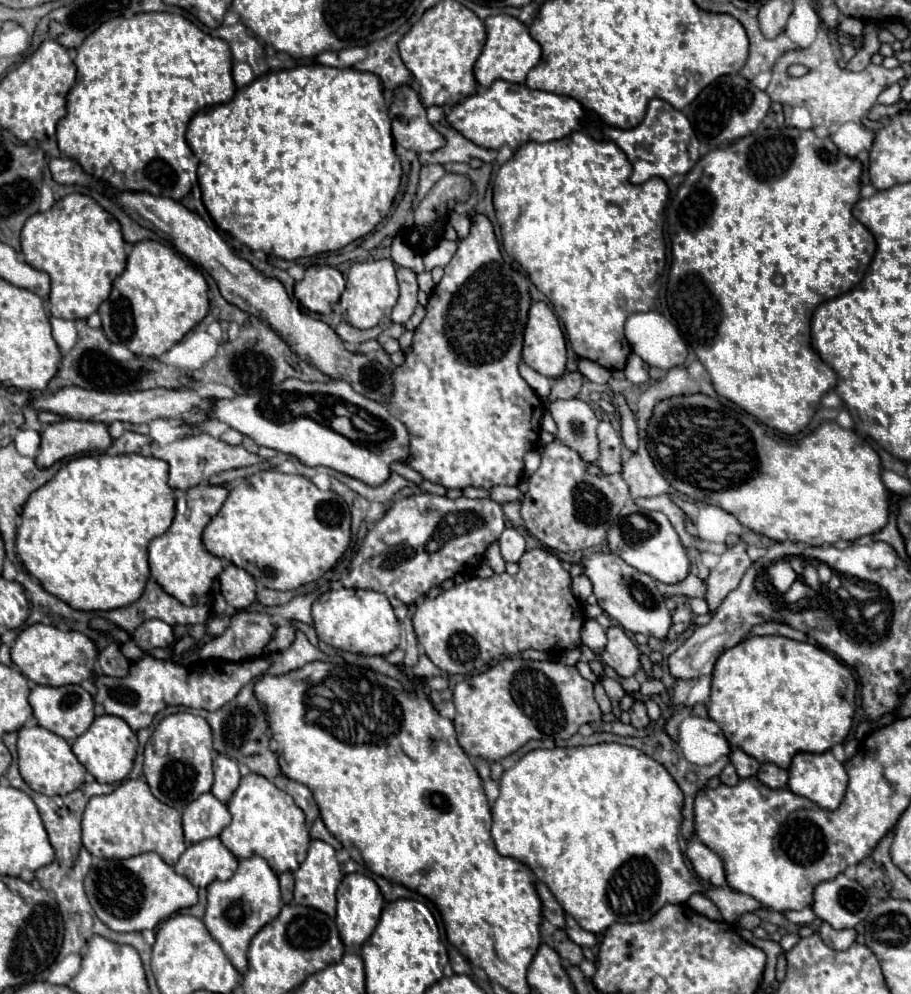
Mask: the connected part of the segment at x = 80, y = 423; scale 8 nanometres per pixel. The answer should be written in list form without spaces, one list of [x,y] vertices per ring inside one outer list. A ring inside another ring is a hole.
[[[66,418],[44,426],[40,436],[42,444],[40,444],[40,454],[36,456],[36,466],[40,468],[50,468],[54,462],[66,456],[92,452],[92,450],[104,452],[112,444],[108,426],[90,420]]]

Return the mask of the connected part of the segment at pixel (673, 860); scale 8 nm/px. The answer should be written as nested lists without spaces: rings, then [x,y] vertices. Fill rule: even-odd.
[[[594,744],[594,746],[574,746],[574,748],[552,748],[552,750],[532,750],[526,756],[522,756],[512,768],[508,768],[502,778],[500,778],[500,796],[492,808],[492,838],[496,842],[496,850],[502,856],[510,856],[522,864],[526,864],[534,876],[544,882],[560,906],[564,908],[566,914],[570,914],[584,930],[600,934],[614,922],[642,922],[652,918],[660,906],[672,902],[672,904],[684,904],[692,894],[704,894],[708,896],[720,910],[724,922],[736,924],[736,920],[746,914],[746,912],[756,912],[762,908],[758,900],[754,900],[748,894],[736,892],[732,888],[712,888],[712,886],[702,886],[692,872],[688,870],[680,844],[678,844],[678,832],[682,824],[682,806],[684,806],[684,794],[672,780],[672,776],[664,770],[660,762],[650,758],[648,754],[632,748],[632,746],[622,746],[622,744]]]

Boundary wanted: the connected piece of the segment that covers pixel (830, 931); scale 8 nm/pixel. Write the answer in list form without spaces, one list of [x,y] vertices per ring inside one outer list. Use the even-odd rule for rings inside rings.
[[[822,922],[820,926],[820,936],[824,938],[824,942],[828,942],[828,946],[832,946],[834,950],[848,950],[854,940],[856,940],[856,930],[854,928],[844,928],[844,930],[836,930],[832,926],[828,926],[826,922]]]

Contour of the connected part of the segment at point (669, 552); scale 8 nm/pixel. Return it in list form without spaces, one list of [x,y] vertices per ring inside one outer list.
[[[640,510],[638,514],[644,514],[648,520],[654,522],[656,526],[656,532],[644,540],[644,542],[638,542],[638,544],[628,544],[624,540],[624,534],[620,530],[620,526],[612,526],[612,530],[608,532],[608,542],[610,542],[610,552],[620,556],[624,562],[628,562],[630,566],[634,566],[636,570],[652,576],[654,580],[658,582],[664,582],[664,584],[678,584],[682,580],[686,580],[686,576],[690,574],[690,558],[686,554],[686,548],[680,544],[680,538],[676,534],[676,530],[672,528],[670,520],[662,514],[662,512],[648,512],[648,510]]]

